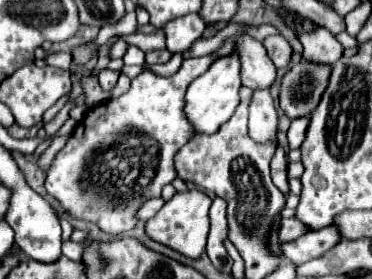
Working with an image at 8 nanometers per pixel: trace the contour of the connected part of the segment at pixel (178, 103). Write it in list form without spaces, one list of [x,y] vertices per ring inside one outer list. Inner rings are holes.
[[[228,38],[226,44],[214,54],[200,56],[200,58],[184,58],[180,70],[172,76],[158,76],[150,70],[144,70],[142,74],[138,74],[132,80],[130,90],[126,94],[122,94],[118,100],[108,100],[108,102],[102,102],[102,104],[88,108],[84,118],[78,122],[78,126],[70,134],[66,146],[54,158],[52,168],[46,176],[46,184],[44,184],[46,192],[52,198],[56,198],[72,218],[94,222],[108,234],[118,236],[118,234],[132,230],[138,224],[136,212],[142,208],[142,204],[148,202],[150,198],[158,198],[164,184],[170,184],[176,178],[174,154],[192,136],[192,128],[182,112],[184,92],[186,92],[188,84],[194,78],[198,78],[200,74],[204,74],[216,58],[226,56],[230,46],[232,46],[232,38]],[[132,130],[138,130],[142,134],[152,136],[158,144],[128,144],[126,138],[128,138],[128,132],[132,132]]]

